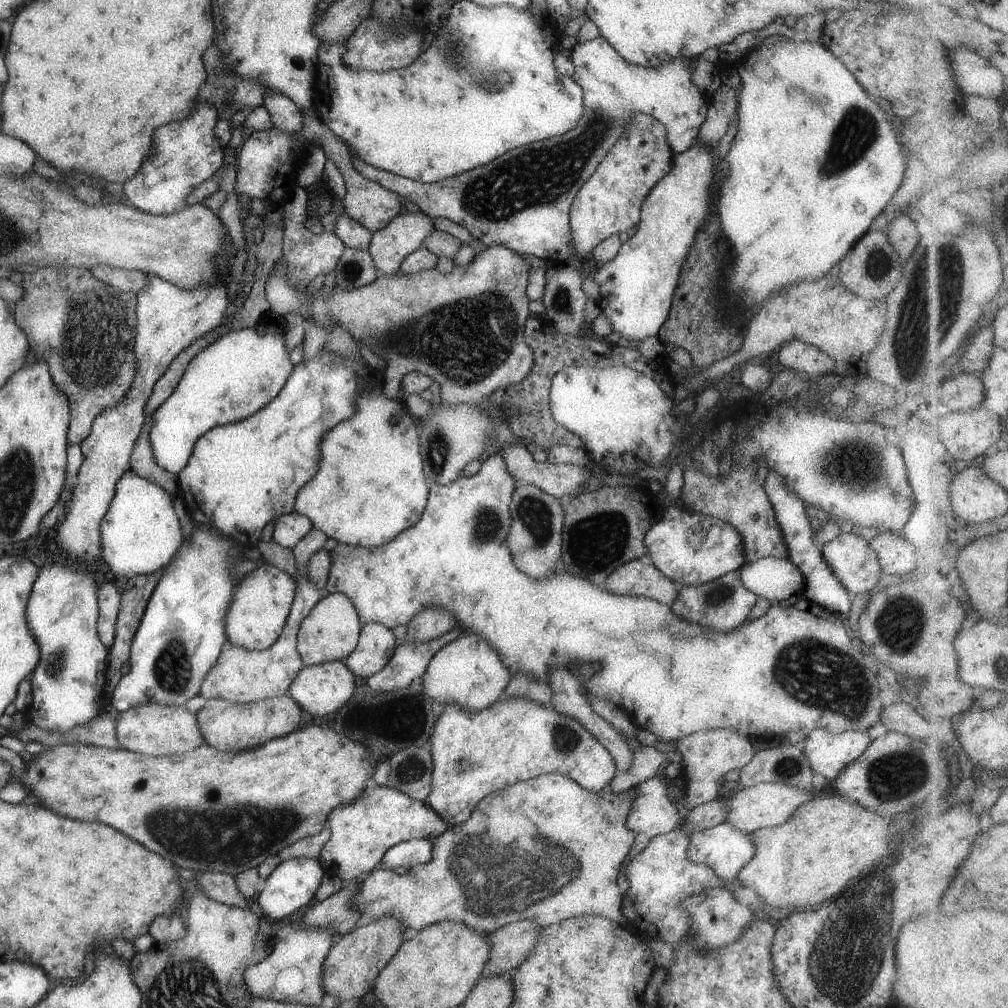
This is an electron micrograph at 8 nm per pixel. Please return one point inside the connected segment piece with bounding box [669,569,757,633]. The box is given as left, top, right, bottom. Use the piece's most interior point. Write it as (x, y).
(721, 604)

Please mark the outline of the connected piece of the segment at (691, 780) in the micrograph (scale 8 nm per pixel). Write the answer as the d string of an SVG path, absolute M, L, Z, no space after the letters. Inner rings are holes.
M727 729L699 731L677 739L674 744L682 756L681 770L685 773L686 785L684 795L692 807L717 798L720 778L733 768L739 770L755 754L750 738Z

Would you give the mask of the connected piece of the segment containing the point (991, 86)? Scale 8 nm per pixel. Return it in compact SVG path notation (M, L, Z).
M961 48L951 54L957 84L965 94L994 98L998 101L1006 90L1005 78L983 55Z

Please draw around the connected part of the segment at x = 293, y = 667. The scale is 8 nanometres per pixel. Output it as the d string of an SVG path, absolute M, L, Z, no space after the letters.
M311 527L311 530L292 548L299 581L294 590L294 597L282 633L279 634L277 640L271 646L260 651L250 651L233 645L229 646L227 650L221 650L215 664L203 677L199 692L183 705L188 711L191 711L191 714L195 714L205 701L211 699L223 699L232 703L245 704L266 698L274 699L287 694L291 681L303 668L301 657L296 649L296 634L299 623L307 616L311 607L325 594L323 590L316 589L304 574L306 560L310 554L323 546L326 539L326 534Z

